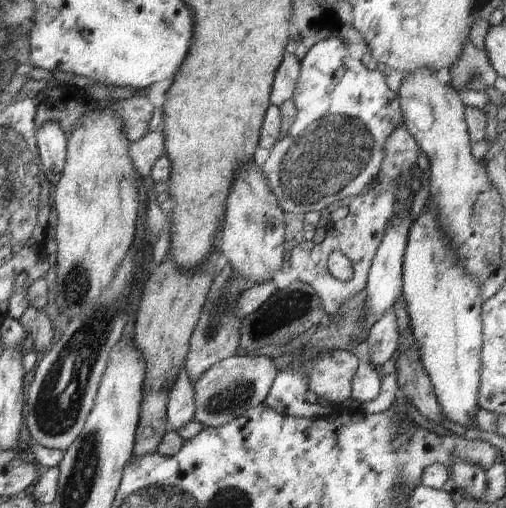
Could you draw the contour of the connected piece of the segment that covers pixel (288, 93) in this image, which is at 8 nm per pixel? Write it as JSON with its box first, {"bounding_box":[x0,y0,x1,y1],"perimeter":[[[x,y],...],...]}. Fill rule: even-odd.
{"bounding_box":[270,53,301,108],"perimeter":[[[289,53],[284,54],[272,84],[270,94],[271,105],[279,108],[284,102],[292,99],[300,72],[301,62],[296,59],[296,56],[292,56]]]}

